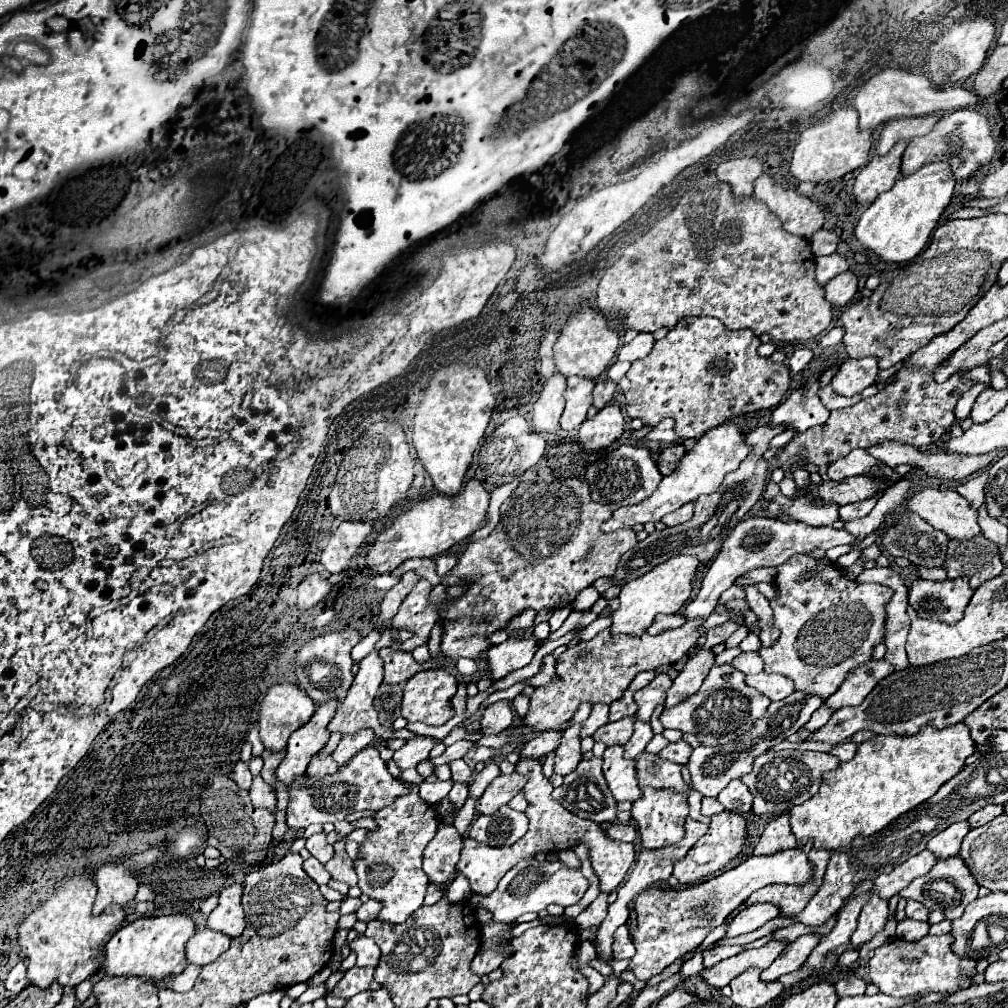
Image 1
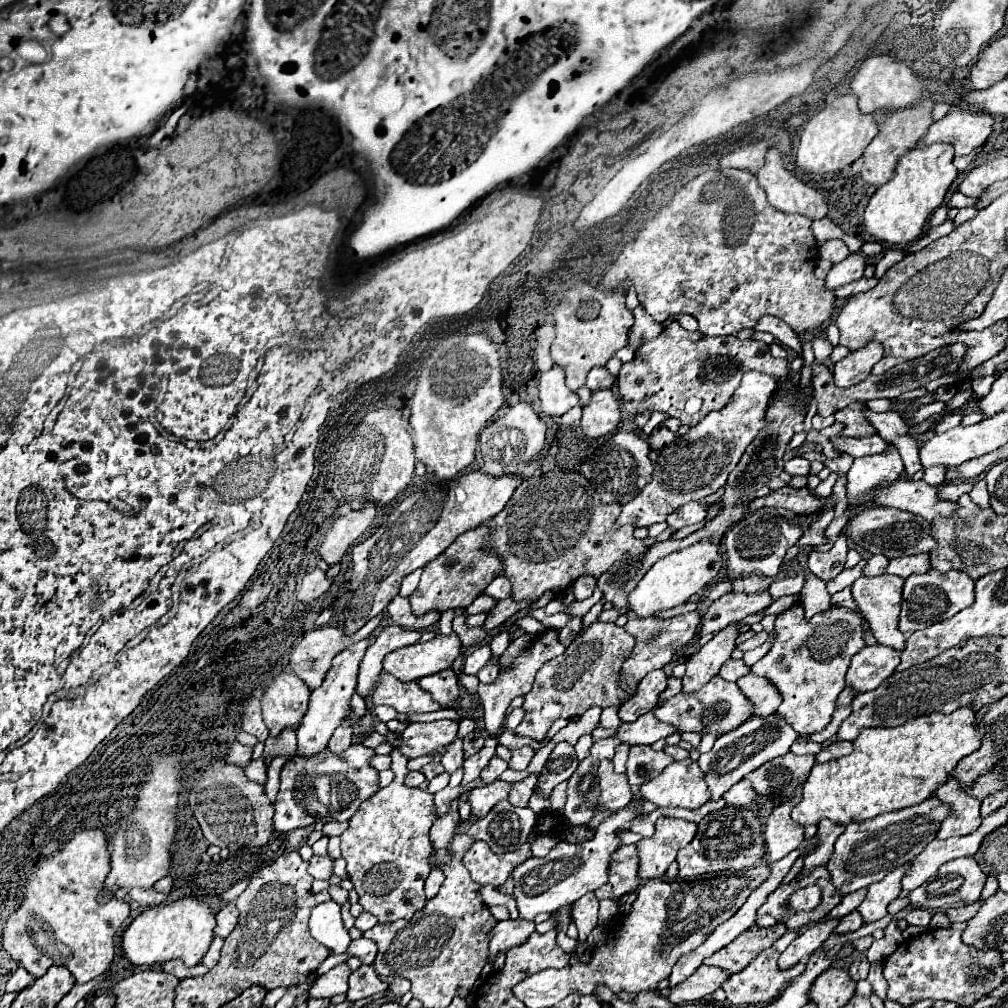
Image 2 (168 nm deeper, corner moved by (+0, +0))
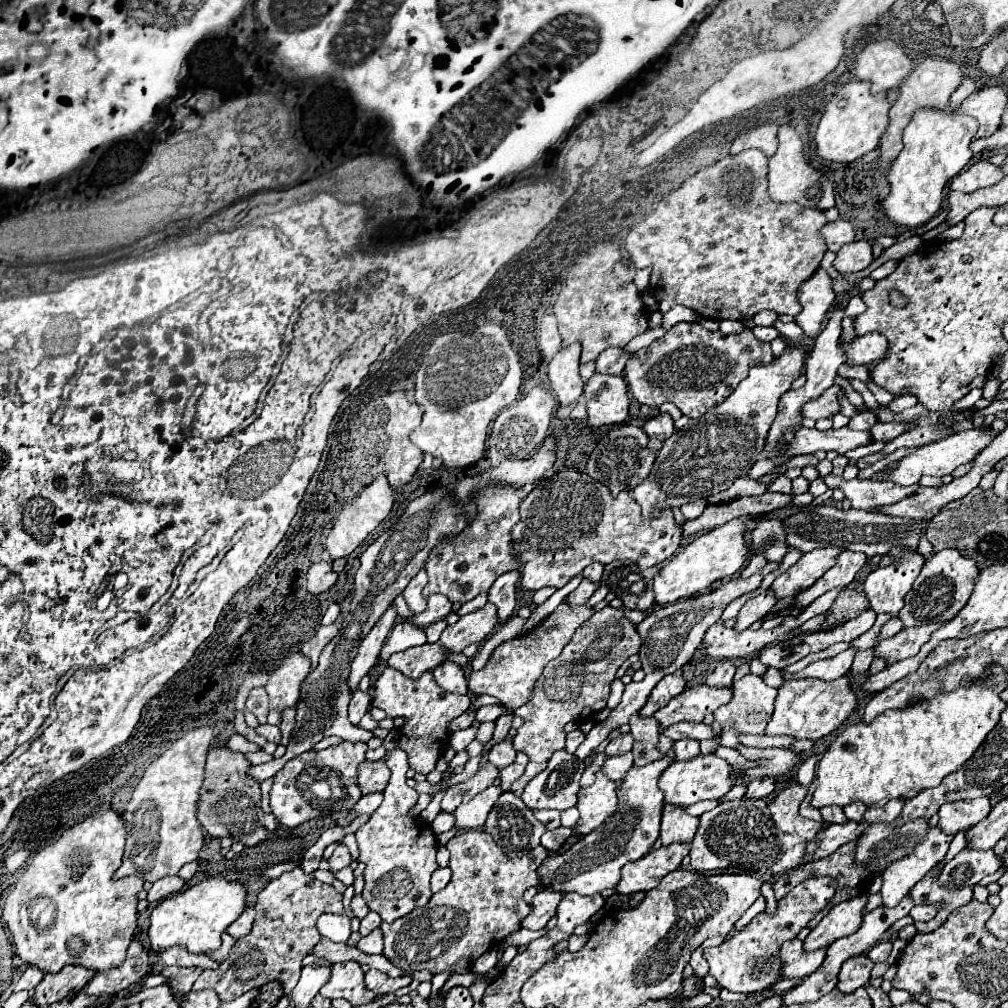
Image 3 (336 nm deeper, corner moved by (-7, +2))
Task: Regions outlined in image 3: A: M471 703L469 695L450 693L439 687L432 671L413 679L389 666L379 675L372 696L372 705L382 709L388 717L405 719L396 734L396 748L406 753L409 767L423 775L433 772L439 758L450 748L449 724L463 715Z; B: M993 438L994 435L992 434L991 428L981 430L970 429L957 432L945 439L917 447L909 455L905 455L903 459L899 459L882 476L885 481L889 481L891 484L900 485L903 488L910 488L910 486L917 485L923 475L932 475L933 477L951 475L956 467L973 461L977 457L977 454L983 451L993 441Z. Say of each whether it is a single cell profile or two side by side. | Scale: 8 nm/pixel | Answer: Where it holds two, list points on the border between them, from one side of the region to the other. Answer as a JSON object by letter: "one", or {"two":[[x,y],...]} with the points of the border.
{"A":"one","B":"one"}

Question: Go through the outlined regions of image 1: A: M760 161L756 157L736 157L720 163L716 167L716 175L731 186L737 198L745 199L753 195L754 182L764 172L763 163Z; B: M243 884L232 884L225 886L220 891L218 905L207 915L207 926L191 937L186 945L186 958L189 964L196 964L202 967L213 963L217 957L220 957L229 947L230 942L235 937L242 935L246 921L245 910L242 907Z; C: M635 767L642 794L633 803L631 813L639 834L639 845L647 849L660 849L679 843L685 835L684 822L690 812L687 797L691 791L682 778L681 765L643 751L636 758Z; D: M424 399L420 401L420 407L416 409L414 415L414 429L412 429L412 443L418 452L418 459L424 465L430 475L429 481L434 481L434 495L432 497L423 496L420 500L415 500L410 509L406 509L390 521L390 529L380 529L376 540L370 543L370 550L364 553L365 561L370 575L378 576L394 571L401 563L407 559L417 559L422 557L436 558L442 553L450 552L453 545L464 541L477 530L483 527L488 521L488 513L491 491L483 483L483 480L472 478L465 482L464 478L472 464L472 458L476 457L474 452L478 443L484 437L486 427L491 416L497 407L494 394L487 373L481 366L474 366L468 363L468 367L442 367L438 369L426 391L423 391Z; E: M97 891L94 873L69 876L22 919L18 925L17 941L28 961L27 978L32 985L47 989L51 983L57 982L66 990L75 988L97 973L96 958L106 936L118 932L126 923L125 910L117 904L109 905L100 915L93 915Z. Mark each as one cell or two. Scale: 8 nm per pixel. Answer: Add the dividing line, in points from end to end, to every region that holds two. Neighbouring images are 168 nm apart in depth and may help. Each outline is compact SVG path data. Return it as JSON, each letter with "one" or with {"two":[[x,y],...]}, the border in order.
{"A":"one","B":{"two":[[206,927],[223,932],[231,939]]},"C":{"two":[[641,788],[643,786],[653,786],[656,788],[671,787],[687,796]]},"D":{"two":[[465,482],[455,494],[448,495],[436,490],[434,491]]},"E":"one"}

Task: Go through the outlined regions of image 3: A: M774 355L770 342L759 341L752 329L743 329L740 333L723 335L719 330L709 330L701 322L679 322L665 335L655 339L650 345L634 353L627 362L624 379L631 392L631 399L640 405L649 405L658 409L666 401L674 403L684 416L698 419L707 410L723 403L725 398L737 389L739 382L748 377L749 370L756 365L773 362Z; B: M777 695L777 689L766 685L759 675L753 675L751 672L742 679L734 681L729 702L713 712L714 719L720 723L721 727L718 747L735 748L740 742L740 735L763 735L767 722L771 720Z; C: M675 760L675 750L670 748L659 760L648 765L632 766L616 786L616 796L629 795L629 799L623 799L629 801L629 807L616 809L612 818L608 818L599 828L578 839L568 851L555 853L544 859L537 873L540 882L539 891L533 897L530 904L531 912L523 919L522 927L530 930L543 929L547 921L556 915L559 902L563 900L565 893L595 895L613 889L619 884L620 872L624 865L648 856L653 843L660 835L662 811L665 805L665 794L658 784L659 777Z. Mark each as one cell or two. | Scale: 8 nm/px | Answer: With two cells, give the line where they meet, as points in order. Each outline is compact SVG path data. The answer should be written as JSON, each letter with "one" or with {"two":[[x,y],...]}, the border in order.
{"A":"one","B":"one","C":{"two":[[539,885],[553,887],[564,893]]}}

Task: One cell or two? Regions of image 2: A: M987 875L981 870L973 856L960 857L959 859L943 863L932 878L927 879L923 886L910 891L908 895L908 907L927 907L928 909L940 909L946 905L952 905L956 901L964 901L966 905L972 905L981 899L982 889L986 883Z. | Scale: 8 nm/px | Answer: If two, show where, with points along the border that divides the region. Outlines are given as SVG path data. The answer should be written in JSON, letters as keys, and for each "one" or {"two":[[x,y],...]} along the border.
{"A":"one"}

